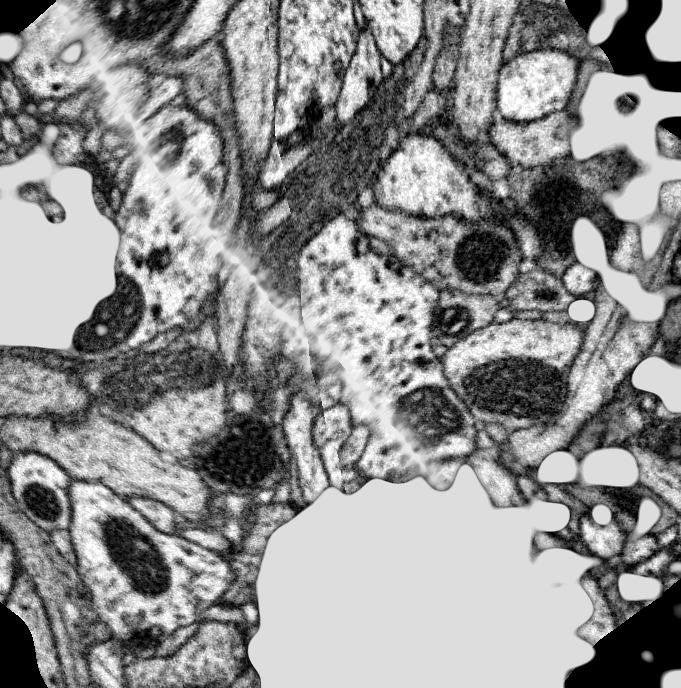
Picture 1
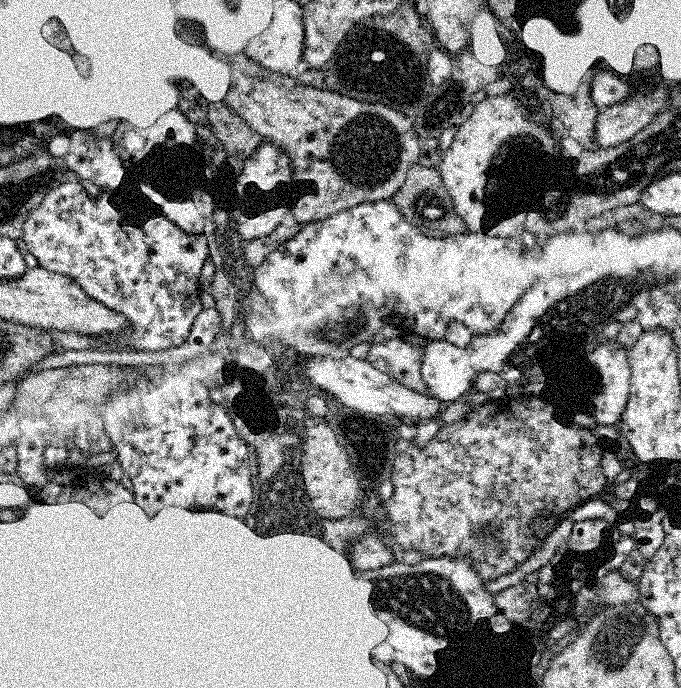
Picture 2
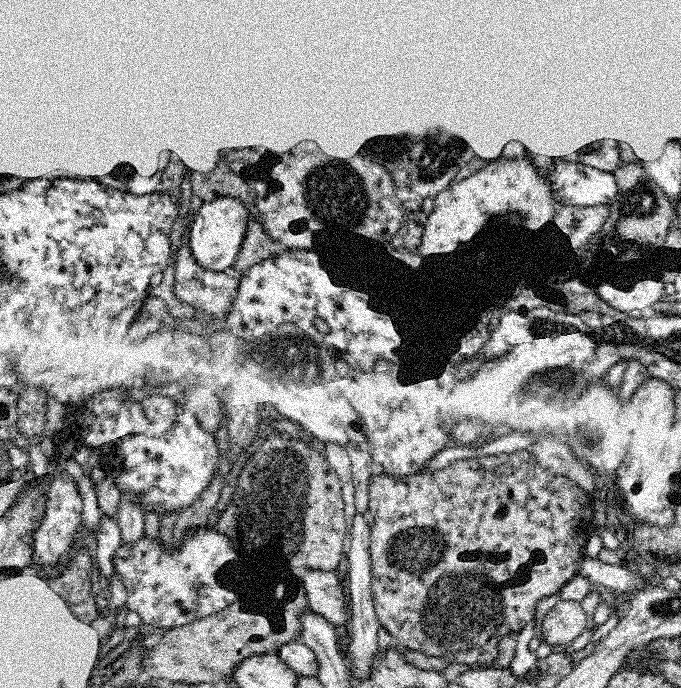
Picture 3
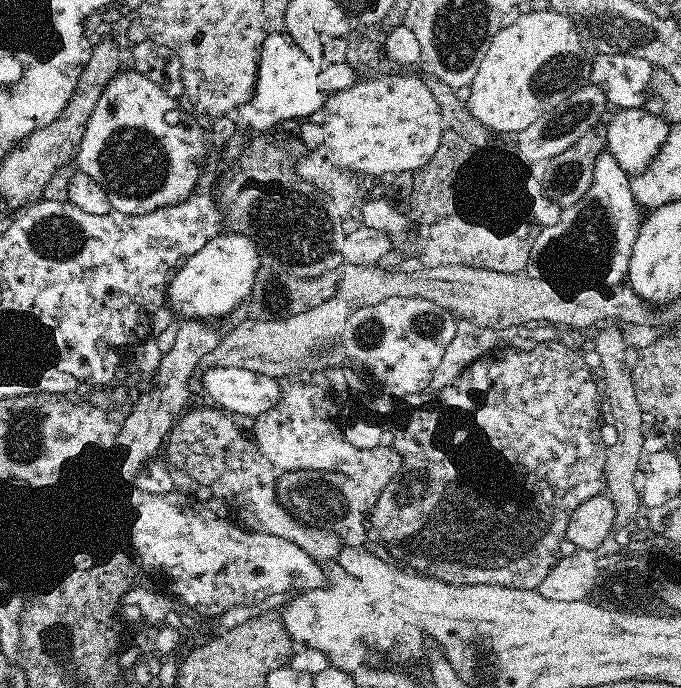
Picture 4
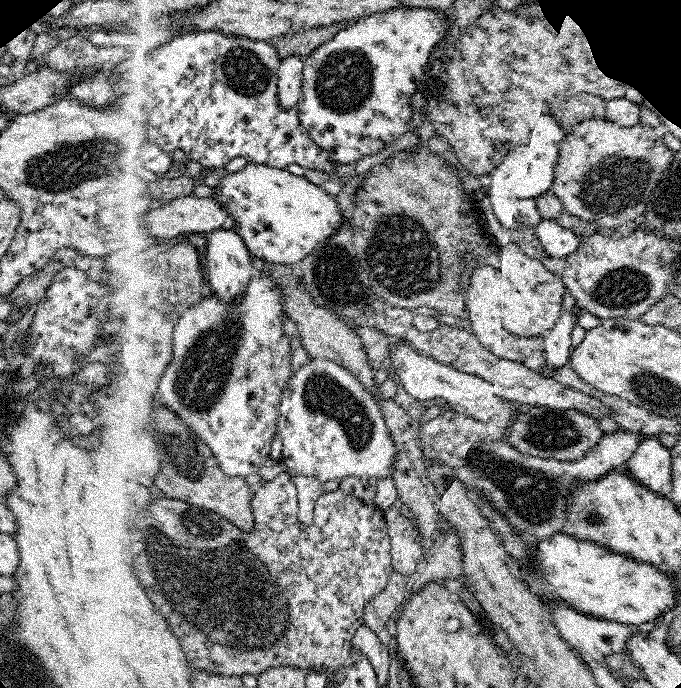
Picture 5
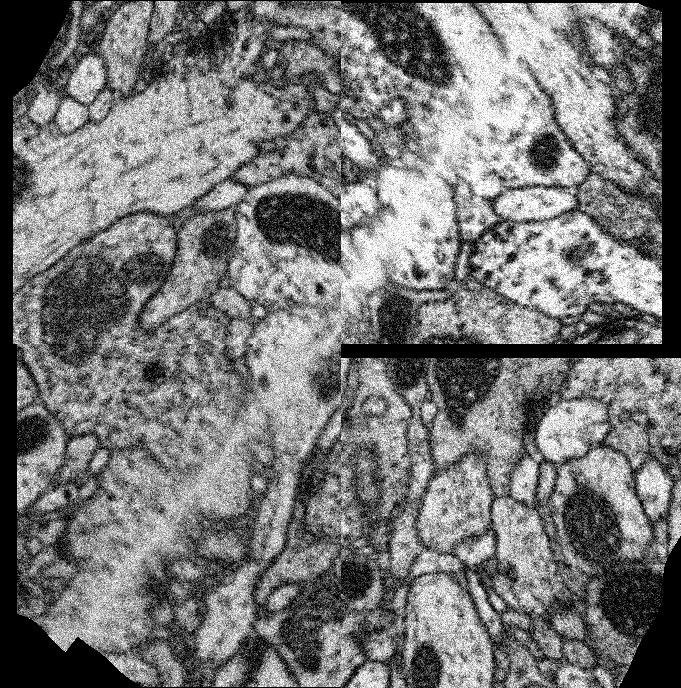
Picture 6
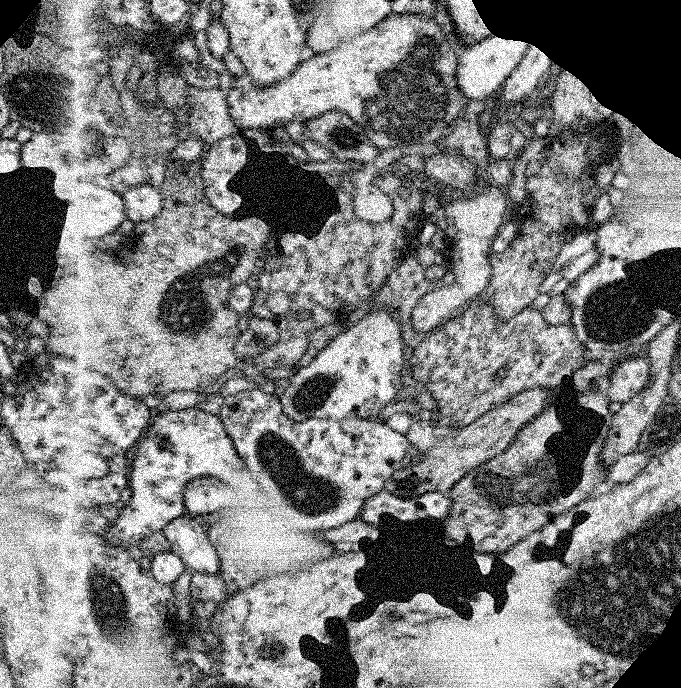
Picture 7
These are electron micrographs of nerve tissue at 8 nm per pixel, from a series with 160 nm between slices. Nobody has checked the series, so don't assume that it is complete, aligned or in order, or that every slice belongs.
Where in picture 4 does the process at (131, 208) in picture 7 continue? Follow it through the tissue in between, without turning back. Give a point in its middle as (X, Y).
(403, 46)

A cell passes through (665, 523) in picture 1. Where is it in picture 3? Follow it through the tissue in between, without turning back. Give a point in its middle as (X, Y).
(634, 232)

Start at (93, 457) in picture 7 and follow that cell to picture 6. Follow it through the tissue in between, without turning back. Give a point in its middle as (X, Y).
(540, 204)

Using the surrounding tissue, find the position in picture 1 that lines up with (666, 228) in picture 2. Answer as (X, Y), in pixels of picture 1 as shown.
(568, 540)

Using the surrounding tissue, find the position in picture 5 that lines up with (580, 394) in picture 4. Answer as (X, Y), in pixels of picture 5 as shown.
(377, 601)

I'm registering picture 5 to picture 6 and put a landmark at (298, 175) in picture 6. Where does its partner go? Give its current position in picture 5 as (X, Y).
(169, 317)

